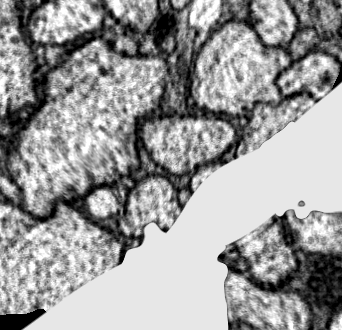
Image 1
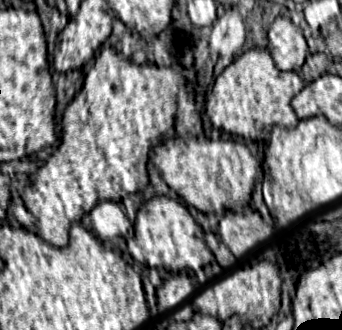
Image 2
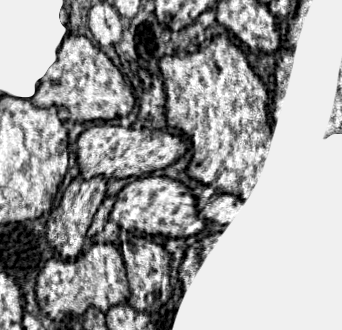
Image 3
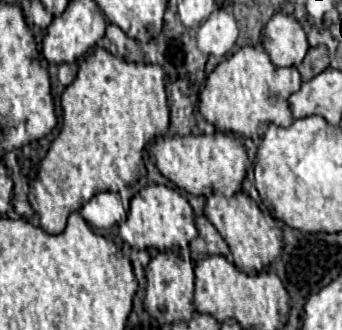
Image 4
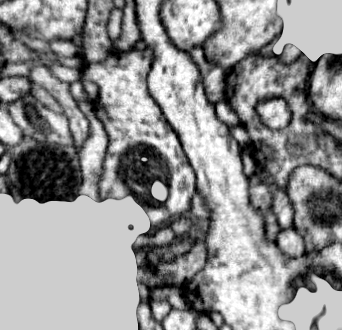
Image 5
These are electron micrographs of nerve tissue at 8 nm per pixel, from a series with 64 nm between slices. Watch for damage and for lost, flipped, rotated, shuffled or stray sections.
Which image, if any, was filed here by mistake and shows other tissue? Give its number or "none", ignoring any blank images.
5

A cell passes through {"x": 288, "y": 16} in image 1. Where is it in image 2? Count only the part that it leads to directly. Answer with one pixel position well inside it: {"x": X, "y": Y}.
{"x": 288, "y": 49}

